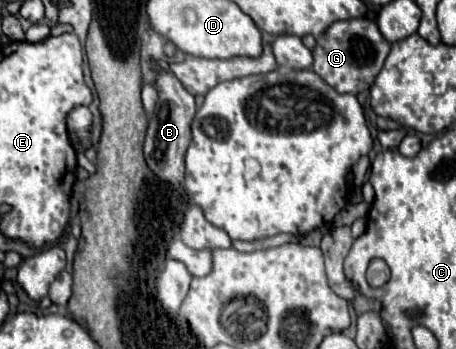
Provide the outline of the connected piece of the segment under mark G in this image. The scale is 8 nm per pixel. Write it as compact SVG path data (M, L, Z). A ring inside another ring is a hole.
M350 18L350 20L338 20L334 22L328 30L324 30L316 38L316 48L312 50L314 56L314 72L326 80L336 92L348 92L348 94L360 94L366 92L372 86L372 80L376 80L376 74L384 66L384 60L390 52L390 42L384 40L384 36L378 30L378 24L368 20L368 18ZM366 38L372 46L372 62L362 64L358 62L360 50L358 50L358 40Z

